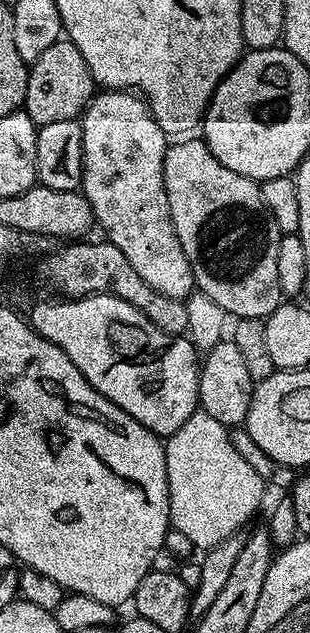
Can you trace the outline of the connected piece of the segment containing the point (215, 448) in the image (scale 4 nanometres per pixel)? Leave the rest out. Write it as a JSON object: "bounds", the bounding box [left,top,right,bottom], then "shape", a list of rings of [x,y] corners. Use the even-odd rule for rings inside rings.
{"bounds":[164,411,268,551],"shape":[[[195,411],[180,427],[180,431],[171,433],[164,441],[166,447],[166,466],[168,467],[168,491],[170,492],[170,520],[173,528],[188,535],[192,543],[202,551],[235,536],[241,525],[246,524],[250,516],[262,505],[262,492],[268,485],[251,467],[244,455],[236,451],[230,442],[230,429],[216,423],[212,415]]]}

